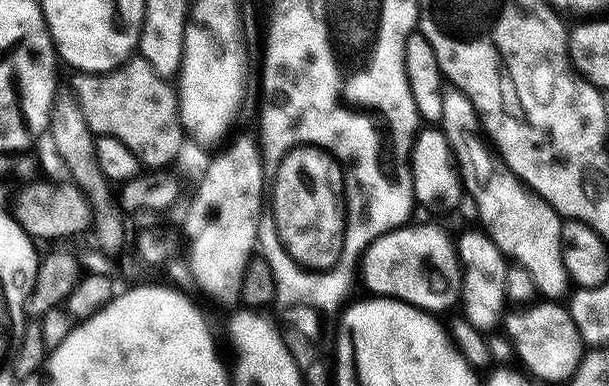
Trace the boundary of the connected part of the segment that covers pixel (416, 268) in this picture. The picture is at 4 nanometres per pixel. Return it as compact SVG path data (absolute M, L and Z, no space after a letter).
M410 223L399 229L378 236L360 259L360 281L371 294L393 297L425 309L435 315L441 309L450 309L459 304L462 296L463 268L459 265L457 248L453 240L436 225Z

